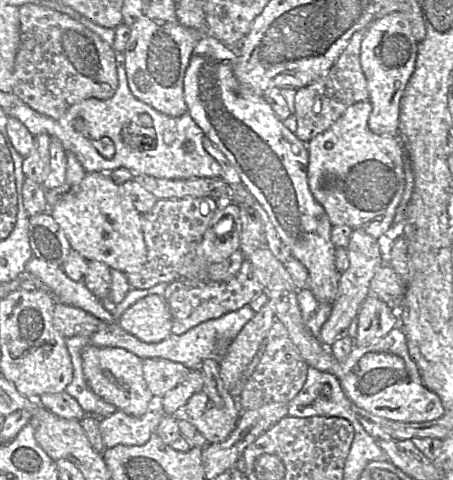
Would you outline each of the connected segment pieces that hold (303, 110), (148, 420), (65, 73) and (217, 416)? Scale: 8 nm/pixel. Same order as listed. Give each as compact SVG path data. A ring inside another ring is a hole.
M366 29L355 32L345 50L323 77L297 89L293 113L297 121L297 129L294 134L301 141L309 142L328 130L350 106L369 100L367 81L360 63L361 44L365 35Z
M154 395L146 412L139 417L123 411L103 417L100 420L100 433L106 448L116 445L142 446L157 431L161 420L167 416L162 398Z
M26 3L18 7L20 44L14 64L14 88L12 93L36 112L61 118L67 110L81 100L111 98L118 87L115 51L96 33L67 14L39 4Z
M217 406L209 407L203 415L195 420L189 420L206 438L208 443L220 443L236 428L238 416L232 416Z

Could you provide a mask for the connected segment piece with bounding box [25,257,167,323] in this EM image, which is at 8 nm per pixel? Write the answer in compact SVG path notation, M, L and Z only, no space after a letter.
M32 257L26 264L26 271L38 277L50 290L51 294L54 296L57 302L61 302L65 305L73 306L82 309L91 315L95 316L104 323L111 323L114 320L118 321L121 315L133 304L135 304L140 299L148 295L158 295L163 297L167 283L157 284L149 289L135 289L130 288L124 300L116 305L113 314L108 312L102 305L101 300L99 300L87 287L85 284L75 282L71 280L64 272L62 266L56 266L49 264L37 257Z

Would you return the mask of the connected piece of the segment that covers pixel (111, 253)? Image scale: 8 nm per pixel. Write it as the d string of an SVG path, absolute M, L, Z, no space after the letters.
M106 172L87 174L75 191L68 194L53 207L51 216L66 235L72 250L77 251L88 262L103 262L110 269L118 270L125 274L138 269L146 263L148 250L142 231L142 215L122 195L120 185L115 183Z

